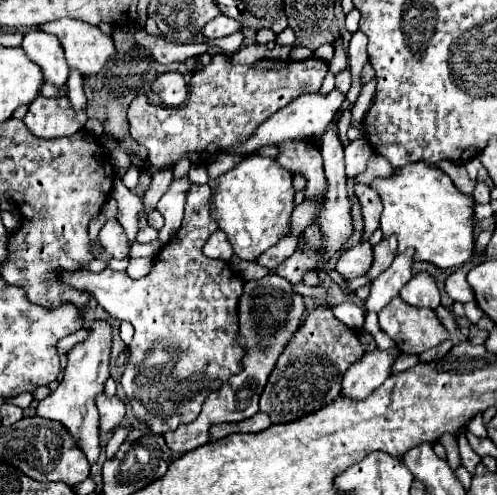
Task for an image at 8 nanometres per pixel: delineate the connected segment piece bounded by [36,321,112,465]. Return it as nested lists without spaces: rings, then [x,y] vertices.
[[[94,321],[88,337],[82,343],[76,343],[68,351],[68,365],[64,369],[62,381],[56,391],[52,391],[44,401],[38,403],[36,413],[46,419],[60,421],[80,443],[90,465],[98,461],[100,443],[98,443],[98,415],[94,397],[104,391],[104,381],[110,377],[110,349],[112,349],[112,325],[106,321]]]

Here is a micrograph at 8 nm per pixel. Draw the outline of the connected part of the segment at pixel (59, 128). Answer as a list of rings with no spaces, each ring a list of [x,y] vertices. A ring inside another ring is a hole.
[[[36,97],[24,117],[26,127],[36,137],[66,137],[84,129],[86,111],[74,111],[68,97]]]

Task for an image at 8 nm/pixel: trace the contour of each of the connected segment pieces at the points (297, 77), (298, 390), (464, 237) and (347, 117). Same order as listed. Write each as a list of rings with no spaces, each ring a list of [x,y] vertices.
[[[214,55],[212,63],[198,69],[190,81],[190,97],[184,107],[156,107],[146,101],[146,95],[138,95],[128,108],[129,131],[136,143],[148,147],[148,169],[146,175],[154,171],[172,167],[178,159],[188,157],[194,163],[204,163],[212,155],[220,153],[224,147],[232,143],[246,141],[252,131],[270,115],[274,115],[280,107],[288,105],[292,99],[304,93],[316,93],[324,81],[328,71],[328,63],[322,59],[308,59],[308,61],[258,61],[252,65],[232,65],[230,57]]]
[[[324,303],[310,311],[282,355],[276,361],[274,371],[260,397],[260,411],[268,413],[272,423],[296,421],[320,407],[332,403],[342,391],[342,377],[346,369],[364,355],[358,333],[338,321],[332,313],[332,305]]]
[[[424,161],[406,165],[402,169],[396,169],[396,175],[388,179],[374,179],[372,189],[376,189],[382,197],[384,211],[380,219],[380,229],[384,231],[384,237],[396,235],[398,237],[398,251],[404,251],[408,247],[416,249],[414,261],[428,261],[434,263],[440,269],[452,269],[458,265],[464,265],[472,259],[476,251],[476,237],[474,237],[474,199],[464,195],[456,189],[452,179],[440,171],[438,167],[432,167]]]
[[[344,110],[337,124],[339,137],[343,146],[348,145],[347,131],[351,127],[351,122],[351,110]]]

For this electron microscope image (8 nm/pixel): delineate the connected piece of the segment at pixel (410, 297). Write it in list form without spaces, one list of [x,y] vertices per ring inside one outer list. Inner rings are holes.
[[[422,271],[412,277],[412,281],[406,283],[406,287],[400,291],[400,297],[414,307],[428,307],[436,309],[440,305],[440,291],[436,287],[436,281],[430,273]]]

